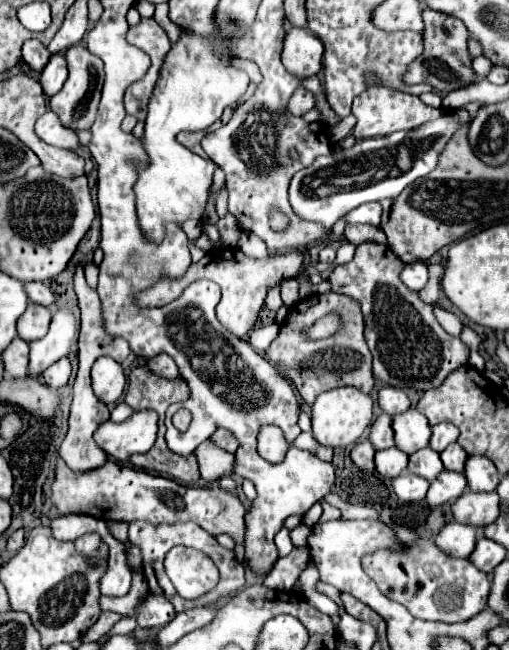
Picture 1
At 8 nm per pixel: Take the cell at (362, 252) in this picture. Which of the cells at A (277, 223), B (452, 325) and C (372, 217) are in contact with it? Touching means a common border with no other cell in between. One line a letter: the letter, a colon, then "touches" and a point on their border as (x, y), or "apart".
A: apart
B: touches (442, 326)
C: apart

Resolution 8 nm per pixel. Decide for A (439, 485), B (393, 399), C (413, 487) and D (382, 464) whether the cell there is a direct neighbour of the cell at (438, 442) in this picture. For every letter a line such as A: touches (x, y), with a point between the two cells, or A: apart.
A: apart
B: apart
C: apart
D: apart

